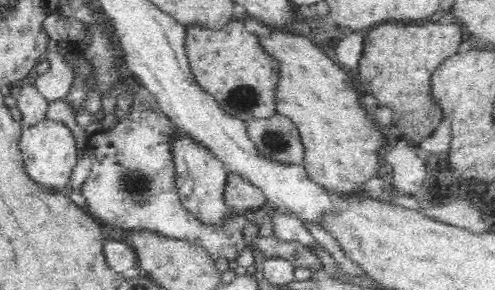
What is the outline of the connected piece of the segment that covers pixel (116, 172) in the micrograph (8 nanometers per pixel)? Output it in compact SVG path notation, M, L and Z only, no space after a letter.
M146 86L134 91L134 98L129 106L128 115L124 119L120 119L114 127L94 131L93 134L90 134L90 139L86 139L85 154L91 159L91 172L82 185L81 193L82 197L86 198L88 211L94 217L98 217L99 221L114 225L132 237L144 232L158 233L166 238L182 239L200 245L215 261L219 258L236 261L246 247L242 234L246 218L242 214L237 214L236 219L224 223L223 227L211 227L206 223L200 223L198 219L188 213L179 201L175 182L172 147L174 147L174 141L180 137L179 129L163 114L154 94Z

